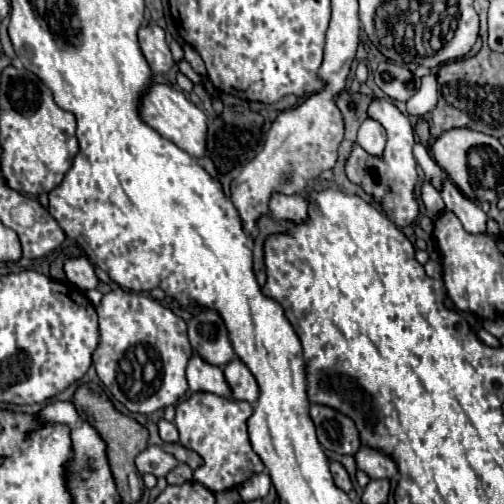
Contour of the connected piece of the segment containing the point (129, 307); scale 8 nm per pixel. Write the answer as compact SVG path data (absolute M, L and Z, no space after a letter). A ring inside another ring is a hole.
M114 288L112 292L108 292L96 312L100 322L100 344L94 352L94 366L112 396L130 412L140 414L150 414L154 410L178 404L188 390L186 366L192 358L192 346L186 336L186 322L156 300L136 292L124 292L122 288Z

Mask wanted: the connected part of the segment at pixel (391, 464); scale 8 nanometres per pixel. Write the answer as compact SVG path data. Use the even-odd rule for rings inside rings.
M362 446L354 458L358 468L364 470L370 478L394 478L398 474L398 466L394 458L376 448Z

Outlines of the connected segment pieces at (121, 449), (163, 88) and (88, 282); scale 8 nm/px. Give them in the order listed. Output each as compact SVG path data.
M82 384L82 386L76 390L76 394L74 394L72 400L74 400L74 404L78 406L80 418L82 418L82 420L90 420L90 422L96 426L96 430L102 434L102 438L106 440L106 444L108 444L110 468L112 468L112 474L114 474L114 480L116 480L116 486L118 486L118 494L122 496L124 502L132 502L130 490L128 490L128 474L130 474L130 472L136 472L134 460L136 460L136 456L148 446L148 430L146 430L142 424L138 424L134 418L120 414L104 392L94 394L86 384Z
M152 84L150 90L142 96L140 114L146 124L150 124L158 134L186 150L192 158L204 158L206 156L206 134L208 134L208 118L206 114L196 108L182 92L178 92L172 86L166 84Z
M76 258L76 260L68 260L64 264L66 276L68 280L78 286L80 290L92 290L98 286L98 276L94 272L94 266L86 260L86 258Z

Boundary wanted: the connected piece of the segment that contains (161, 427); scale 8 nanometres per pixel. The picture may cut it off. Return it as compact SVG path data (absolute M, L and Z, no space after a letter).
M164 418L158 422L158 432L160 432L160 438L164 442L178 442L178 430L176 430L176 426L172 422L164 420Z

